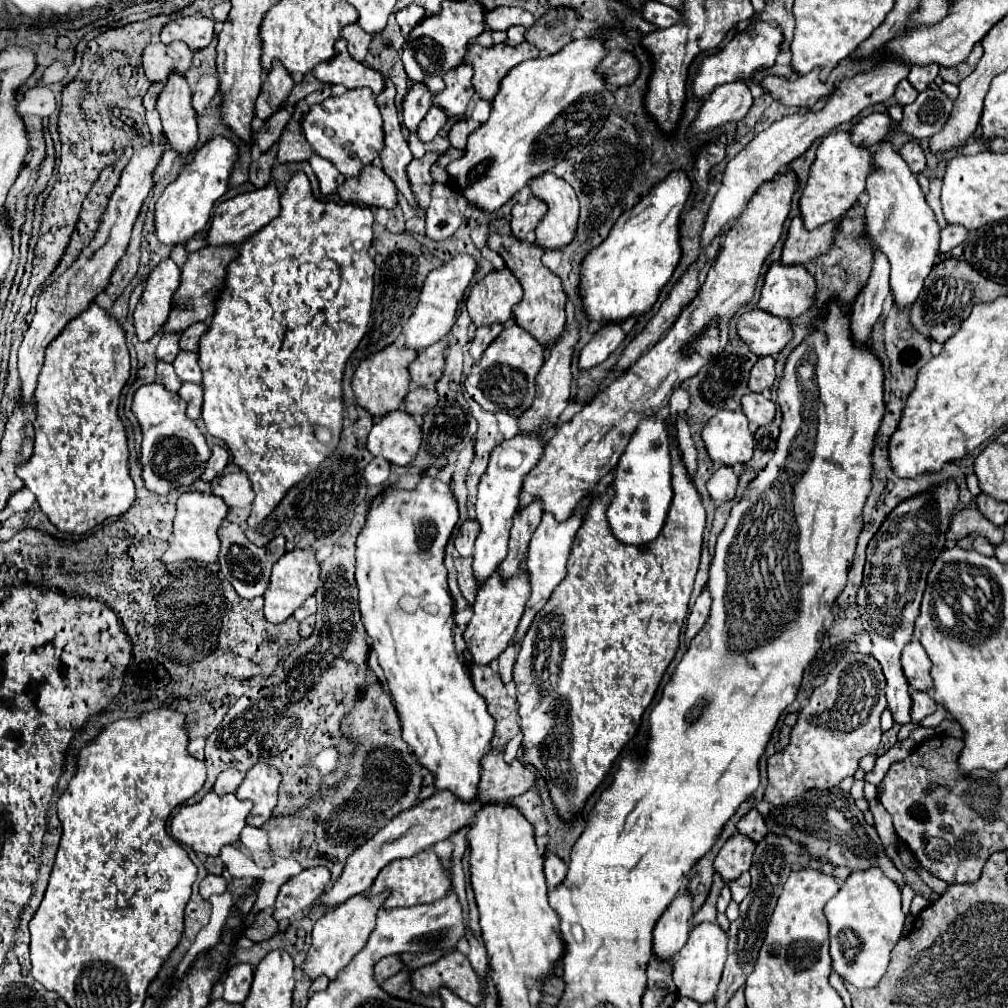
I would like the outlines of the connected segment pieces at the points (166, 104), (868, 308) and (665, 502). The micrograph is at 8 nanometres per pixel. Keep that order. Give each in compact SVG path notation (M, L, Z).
M171 71L157 99L157 111L161 113L163 133L171 149L187 157L197 143L197 113L191 107L191 91L187 79L179 71Z
M879 249L873 253L873 269L867 285L859 291L851 309L851 331L857 343L867 343L875 321L881 315L883 301L889 295L889 261Z
M649 417L647 421L639 423L639 429L633 433L623 453L623 459L619 459L619 465L615 467L613 487L615 487L615 499L607 509L607 519L615 537L631 545L653 541L663 527L673 497L669 437L665 421Z

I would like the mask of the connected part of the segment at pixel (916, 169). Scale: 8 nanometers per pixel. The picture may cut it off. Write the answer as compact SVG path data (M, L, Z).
M909 141L901 147L901 157L907 161L909 169L913 173L921 173L925 169L925 155L923 155L923 149L915 143L915 141Z

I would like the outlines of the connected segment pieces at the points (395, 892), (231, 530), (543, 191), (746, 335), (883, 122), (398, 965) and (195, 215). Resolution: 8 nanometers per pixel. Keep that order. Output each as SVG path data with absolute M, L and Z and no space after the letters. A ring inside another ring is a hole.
M433 849L421 851L419 855L411 859L397 859L391 861L375 879L375 885L371 887L371 893L381 893L383 889L391 889L391 895L385 901L385 907L411 907L419 903L433 903L443 899L451 889L451 877L447 875L447 869L441 859L435 855Z
M223 523L219 527L217 535L221 539L219 565L221 565L221 573L227 577L227 581L235 587L235 591L243 599L255 599L255 597L263 595L265 589L267 589L267 585L269 585L273 563L285 553L285 537L283 535L277 535L265 547L257 547L257 545L253 545L245 537L245 533L241 531L241 527L239 525L233 525L233 523Z
M551 171L533 177L529 181L529 187L531 187L531 193L547 205L547 213L535 229L537 243L541 247L547 247L547 249L559 249L559 247L567 245L571 241L571 237L575 235L575 223L577 223L577 217L579 217L579 201L577 201L577 195L575 195L573 187L565 179L557 177Z
M753 309L739 317L737 335L757 357L763 357L777 355L791 341L793 331L787 319Z
M871 113L863 117L849 133L855 145L871 149L873 145L881 143L893 129L895 129L893 121L889 119L887 113Z
M389 955L389 957L383 957L377 965L375 965L375 979L381 983L385 981L387 977L399 973L403 969L403 961L399 955Z
M213 135L193 157L181 167L177 179L169 183L155 205L155 227L161 243L177 245L189 241L197 231L205 231L213 205L229 189L229 177L237 161L237 143L227 137Z

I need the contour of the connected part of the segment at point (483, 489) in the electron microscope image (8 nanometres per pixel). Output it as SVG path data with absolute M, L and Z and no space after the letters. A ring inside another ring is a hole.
M519 433L511 439L505 439L491 453L489 467L481 477L479 495L477 495L477 521L481 525L481 531L475 541L475 553L473 553L473 577L477 585L483 583L491 573L495 573L495 569L507 555L509 529L513 523L513 515L517 511L519 489L527 471L535 467L535 461L539 461L539 455L543 453L543 445L545 445L543 437Z

